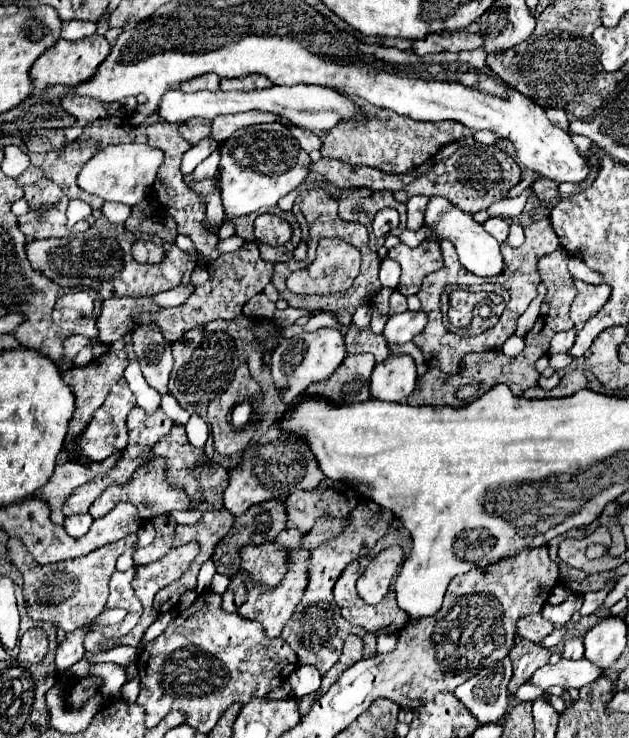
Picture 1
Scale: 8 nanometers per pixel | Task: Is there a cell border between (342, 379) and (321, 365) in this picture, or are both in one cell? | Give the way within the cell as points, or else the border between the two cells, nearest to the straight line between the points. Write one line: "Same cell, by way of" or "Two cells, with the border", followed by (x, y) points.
Two cells, with the border (307, 389), (314, 383), (328, 380), (337, 371), (337, 368), (339, 368), (341, 362), (343, 362), (348, 354)

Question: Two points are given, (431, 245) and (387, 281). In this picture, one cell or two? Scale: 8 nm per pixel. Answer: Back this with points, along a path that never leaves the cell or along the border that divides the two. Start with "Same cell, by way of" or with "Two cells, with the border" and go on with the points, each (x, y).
Two cells, with the border (387, 258), (396, 260), (401, 265), (402, 268), (402, 274), (400, 275), (400, 280), (397, 289)

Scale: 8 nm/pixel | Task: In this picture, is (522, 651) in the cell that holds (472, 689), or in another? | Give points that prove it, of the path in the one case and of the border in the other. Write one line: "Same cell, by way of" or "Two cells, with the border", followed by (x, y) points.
Two cells, with the border (509, 655), (509, 658), (512, 662), (512, 678), (508, 685), (508, 691), (510, 692), (510, 695)

